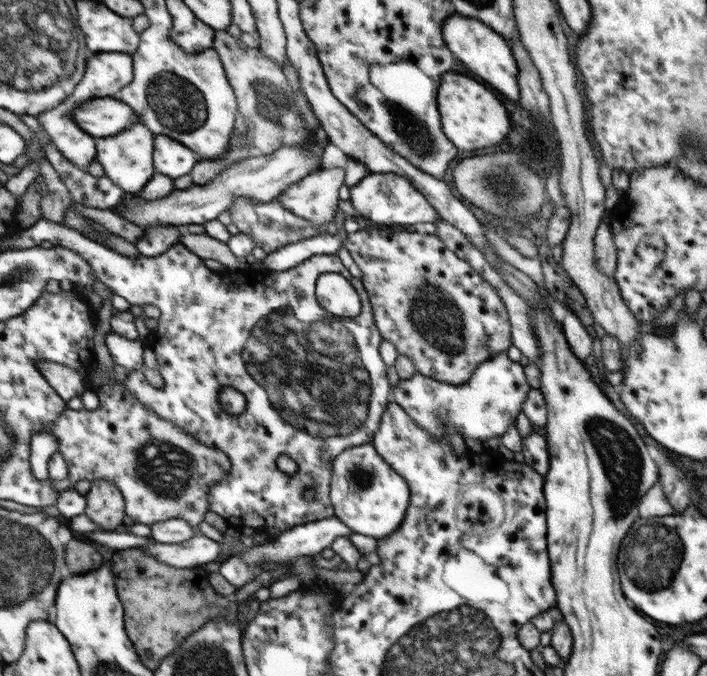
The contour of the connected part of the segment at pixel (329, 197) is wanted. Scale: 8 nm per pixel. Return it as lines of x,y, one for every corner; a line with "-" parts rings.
341,166
320,168
291,184
276,199
294,215
320,226
334,221
339,206
338,189
342,184
345,184
345,170

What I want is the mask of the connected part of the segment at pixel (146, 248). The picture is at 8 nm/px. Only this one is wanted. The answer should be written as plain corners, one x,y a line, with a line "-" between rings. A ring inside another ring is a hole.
156,225
142,229
144,233
135,243
140,255
155,257
166,252
173,244
181,242
181,233
177,226

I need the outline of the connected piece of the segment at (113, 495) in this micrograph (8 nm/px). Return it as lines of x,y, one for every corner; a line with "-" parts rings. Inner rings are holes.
104,479
94,480
85,497
87,505
84,513
94,524
98,524
102,530
112,531
116,526
122,524
122,520
124,520
124,516
126,516
126,514
124,514
124,500
122,500
122,492
115,483
108,482

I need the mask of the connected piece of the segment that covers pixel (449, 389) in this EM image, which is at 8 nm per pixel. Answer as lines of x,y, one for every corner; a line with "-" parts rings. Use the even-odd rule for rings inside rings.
506,351
493,354
480,363
472,376
461,385
440,382
435,378
416,373
392,388
392,397
418,426
427,430
437,442
449,442
451,430
466,438
484,442
490,438
500,438
515,424
523,402
532,388
526,383
525,366
513,362
-
447,418
447,425
443,423

